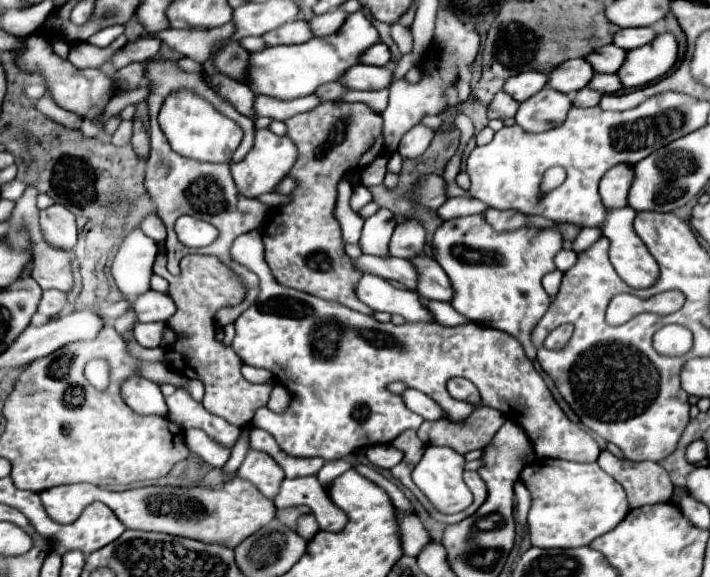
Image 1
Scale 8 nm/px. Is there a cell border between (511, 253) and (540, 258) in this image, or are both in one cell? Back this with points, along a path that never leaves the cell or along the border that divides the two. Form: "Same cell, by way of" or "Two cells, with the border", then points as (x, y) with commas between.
Same cell, by way of (542, 254)

